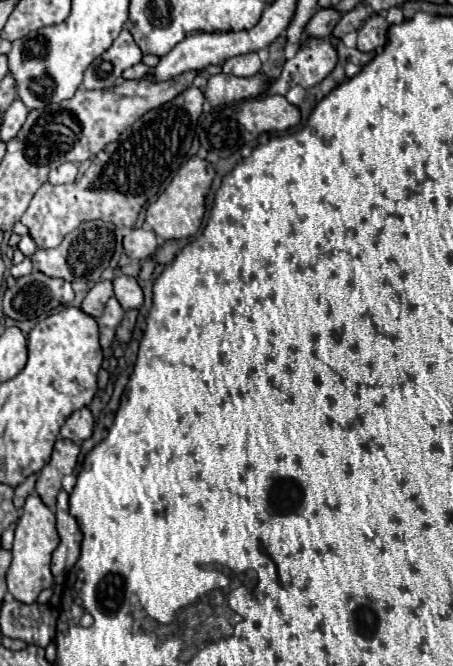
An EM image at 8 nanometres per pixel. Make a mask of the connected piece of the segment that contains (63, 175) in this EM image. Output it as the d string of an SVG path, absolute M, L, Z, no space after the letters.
M65 162L59 168L49 172L49 182L51 184L71 184L77 176L77 166L73 162Z

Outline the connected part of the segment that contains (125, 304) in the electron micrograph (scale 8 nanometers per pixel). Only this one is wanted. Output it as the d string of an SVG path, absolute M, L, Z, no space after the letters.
M123 274L117 276L113 280L113 288L115 288L115 298L121 304L121 308L131 310L143 304L143 292L133 276L123 276Z

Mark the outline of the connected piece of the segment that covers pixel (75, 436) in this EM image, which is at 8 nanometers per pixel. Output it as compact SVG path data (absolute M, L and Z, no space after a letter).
M89 408L73 412L61 428L61 436L73 440L75 444L81 444L83 440L91 438L91 434L93 434L93 414L89 412Z

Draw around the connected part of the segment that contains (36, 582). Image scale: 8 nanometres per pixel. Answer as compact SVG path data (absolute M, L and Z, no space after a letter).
M31 492L15 528L15 540L11 550L13 562L7 572L7 586L9 586L9 592L15 596L15 600L31 604L37 600L43 588L49 588L53 584L49 562L57 544L59 544L59 534L55 528L55 514L41 502L41 498L35 492Z

